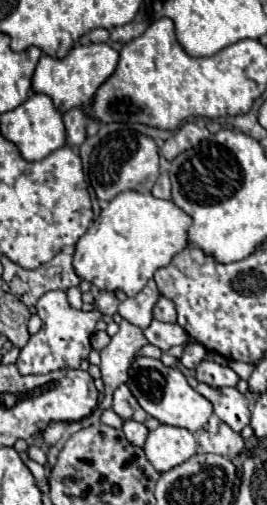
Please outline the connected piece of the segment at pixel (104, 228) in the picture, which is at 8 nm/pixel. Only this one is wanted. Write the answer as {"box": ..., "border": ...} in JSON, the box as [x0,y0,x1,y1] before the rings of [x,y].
{"box":[73,191,191,297],"border":[[[123,191],[113,201],[109,201],[109,205],[93,221],[87,233],[77,241],[73,253],[73,269],[79,275],[79,279],[89,281],[97,289],[123,291],[127,297],[133,297],[145,287],[145,283],[153,277],[157,269],[167,267],[173,255],[177,255],[189,245],[187,241],[189,225],[191,225],[191,217],[185,215],[185,211],[181,211],[173,201],[157,199],[151,193]]]}

